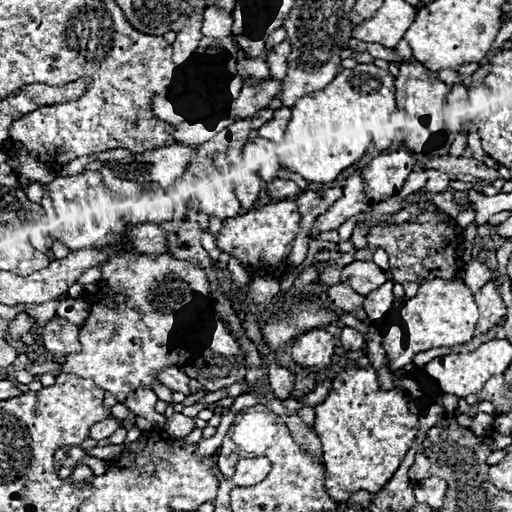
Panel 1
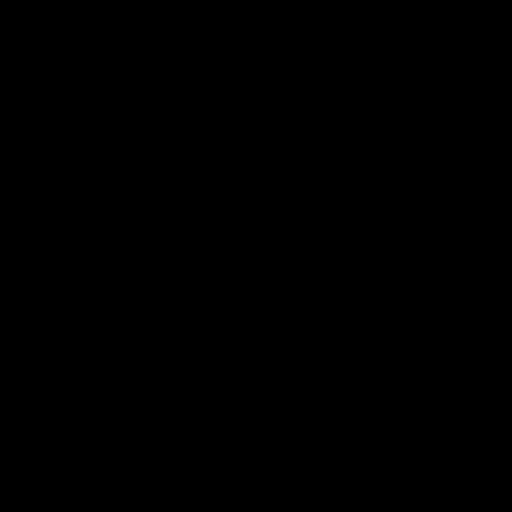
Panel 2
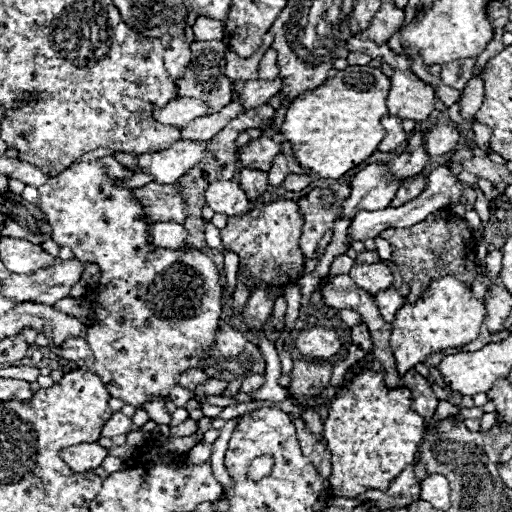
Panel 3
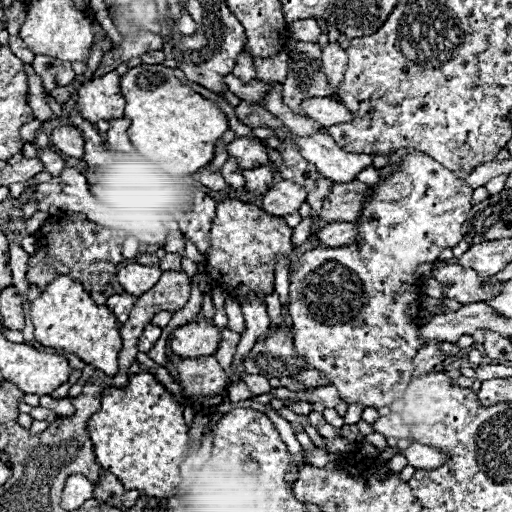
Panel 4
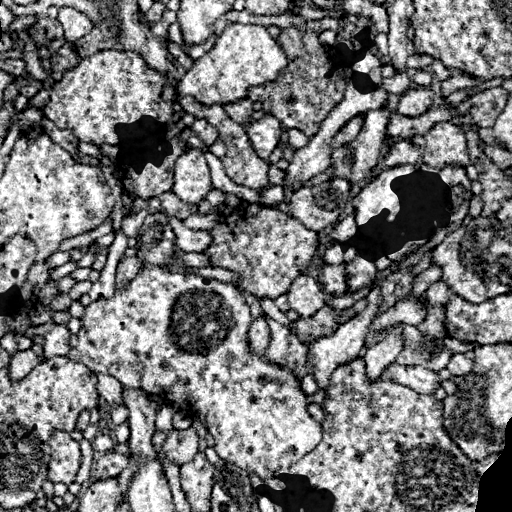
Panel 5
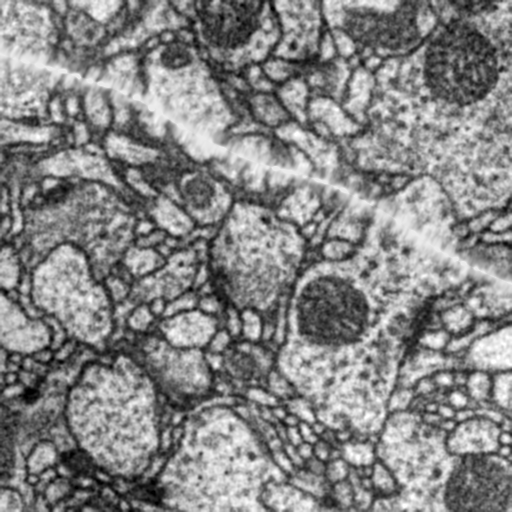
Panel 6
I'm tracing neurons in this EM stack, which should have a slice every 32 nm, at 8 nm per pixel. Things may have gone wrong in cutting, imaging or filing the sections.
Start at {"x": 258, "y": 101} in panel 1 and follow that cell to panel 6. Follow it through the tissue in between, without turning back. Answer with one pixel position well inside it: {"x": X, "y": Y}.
{"x": 254, "y": 75}

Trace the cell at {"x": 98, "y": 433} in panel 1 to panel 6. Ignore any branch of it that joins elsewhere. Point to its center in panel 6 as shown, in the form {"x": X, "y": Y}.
{"x": 357, "y": 454}

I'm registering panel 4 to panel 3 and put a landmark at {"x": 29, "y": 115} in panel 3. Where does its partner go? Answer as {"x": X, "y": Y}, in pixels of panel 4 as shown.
{"x": 482, "y": 115}

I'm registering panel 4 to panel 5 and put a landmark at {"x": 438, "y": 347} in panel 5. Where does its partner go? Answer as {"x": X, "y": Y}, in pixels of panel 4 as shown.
{"x": 298, "y": 57}

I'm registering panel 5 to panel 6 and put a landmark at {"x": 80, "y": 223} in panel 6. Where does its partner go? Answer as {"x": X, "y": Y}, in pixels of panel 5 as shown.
{"x": 305, "y": 76}

